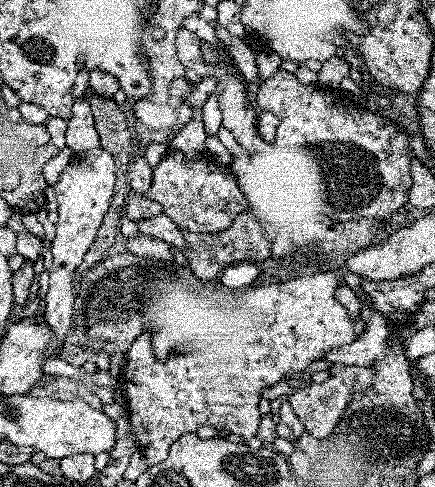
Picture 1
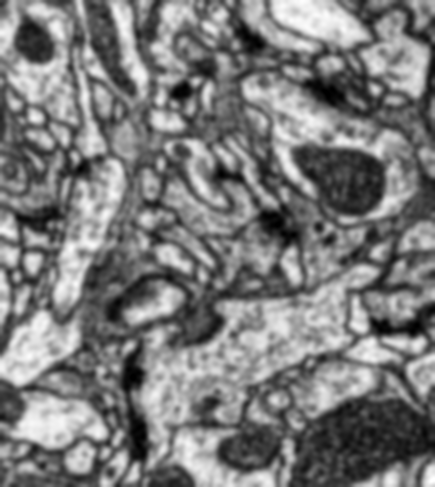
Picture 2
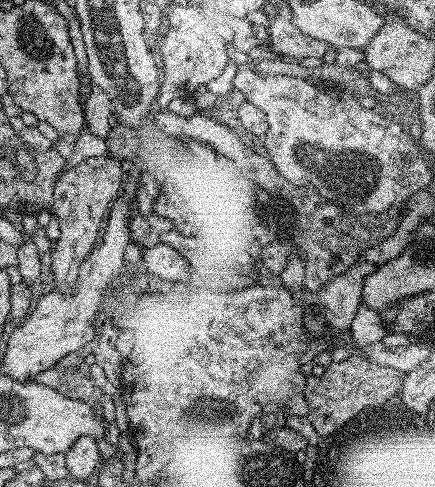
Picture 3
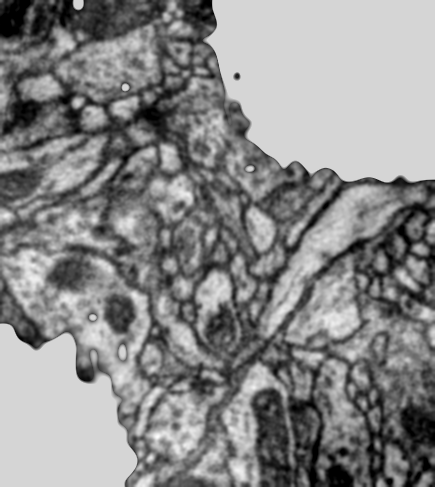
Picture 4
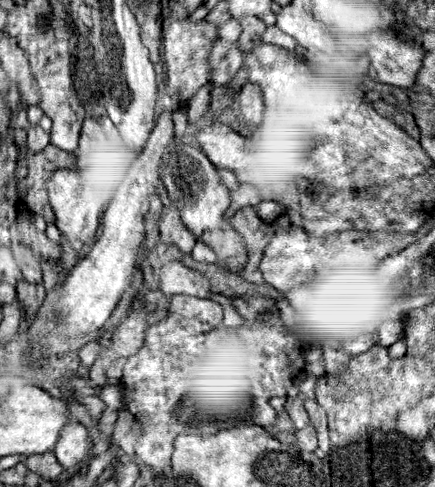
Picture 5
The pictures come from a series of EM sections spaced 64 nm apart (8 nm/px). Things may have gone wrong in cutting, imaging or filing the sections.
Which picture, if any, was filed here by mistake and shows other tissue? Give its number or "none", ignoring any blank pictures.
none

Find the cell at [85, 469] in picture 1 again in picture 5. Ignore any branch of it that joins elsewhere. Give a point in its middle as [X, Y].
[70, 448]

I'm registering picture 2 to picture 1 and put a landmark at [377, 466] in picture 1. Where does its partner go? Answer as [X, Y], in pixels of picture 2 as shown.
[380, 459]

